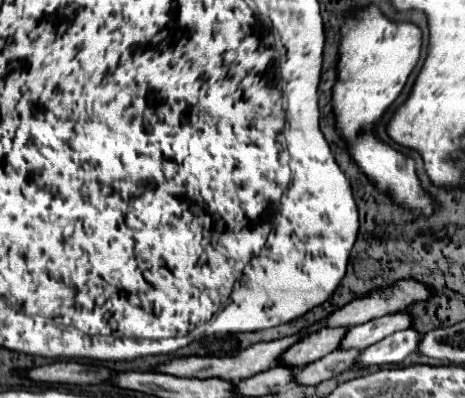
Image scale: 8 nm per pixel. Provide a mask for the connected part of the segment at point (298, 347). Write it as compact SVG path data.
M344 326L318 330L306 338L302 338L300 342L296 342L292 348L288 348L286 354L280 358L280 364L304 368L306 364L316 362L316 360L324 358L326 354L338 350L346 332L348 332L348 328L344 328Z

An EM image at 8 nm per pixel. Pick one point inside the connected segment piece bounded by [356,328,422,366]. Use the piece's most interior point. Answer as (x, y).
(392, 350)

